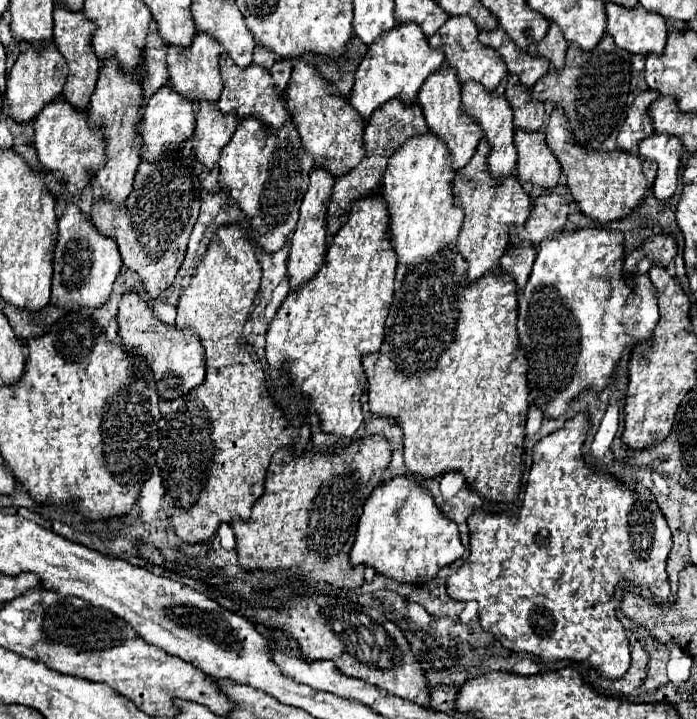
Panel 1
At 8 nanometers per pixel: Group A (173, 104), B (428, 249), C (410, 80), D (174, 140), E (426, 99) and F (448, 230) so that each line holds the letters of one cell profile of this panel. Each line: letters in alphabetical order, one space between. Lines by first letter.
A D
B F
C
E

